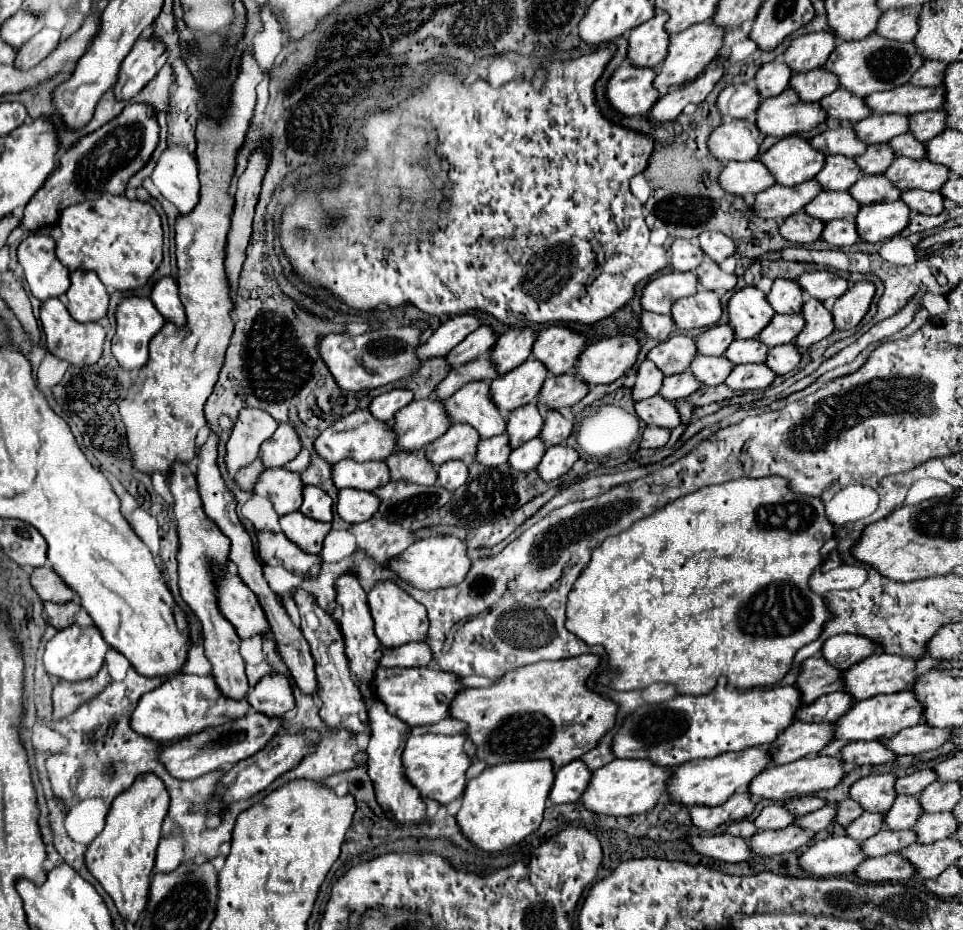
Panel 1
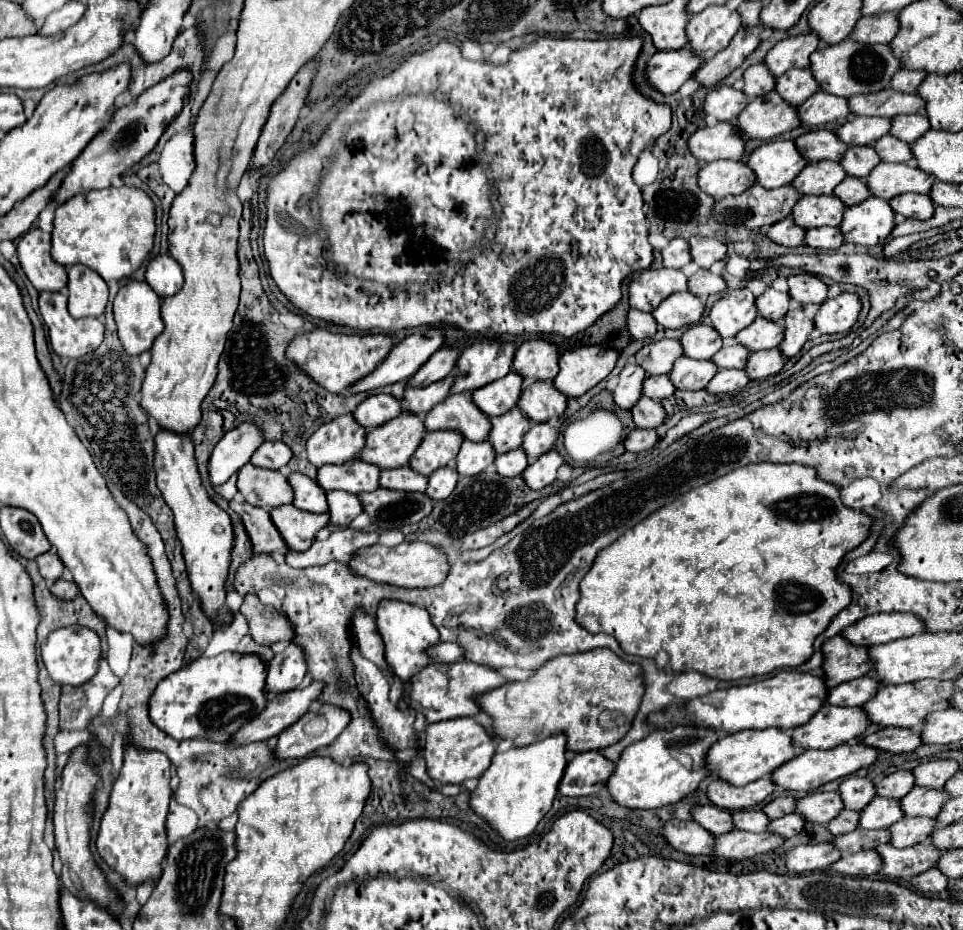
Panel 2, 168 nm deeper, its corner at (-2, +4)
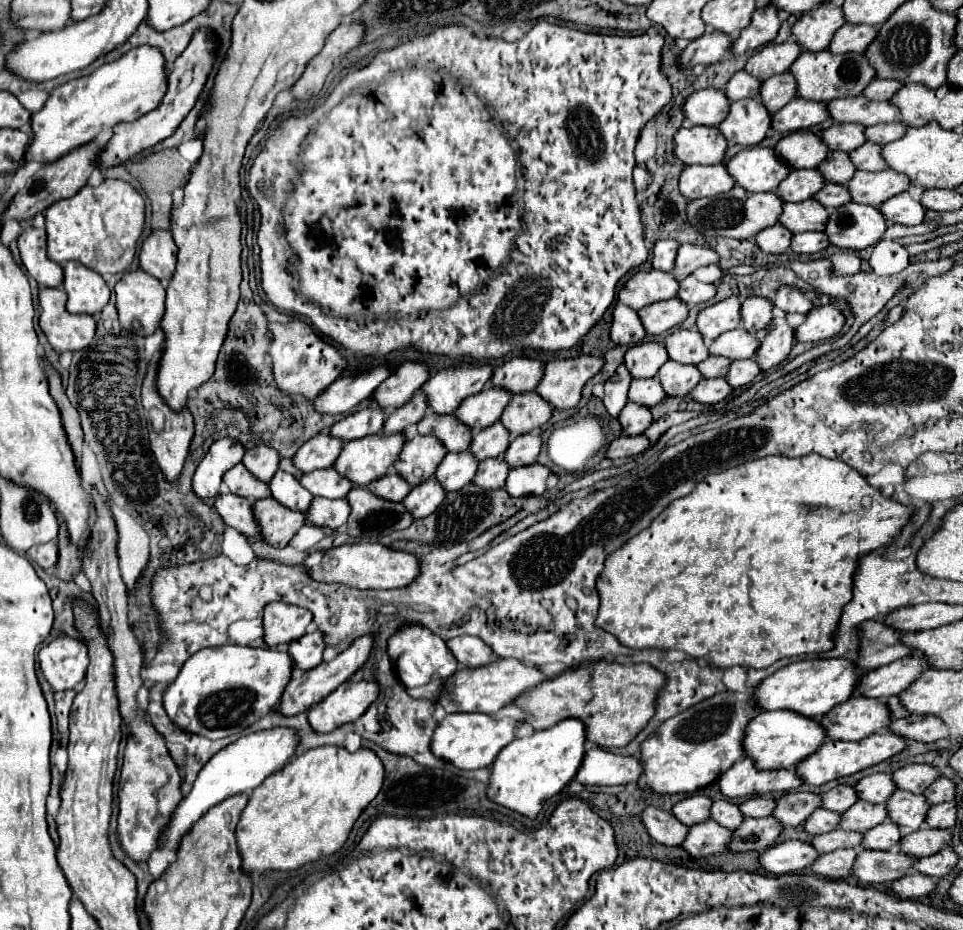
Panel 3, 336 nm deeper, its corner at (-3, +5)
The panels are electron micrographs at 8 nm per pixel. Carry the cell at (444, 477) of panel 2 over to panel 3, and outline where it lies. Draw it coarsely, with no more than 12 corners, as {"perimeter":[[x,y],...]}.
{"perimeter":[[436,478],[418,484],[404,498],[414,518],[432,514],[446,498]]}

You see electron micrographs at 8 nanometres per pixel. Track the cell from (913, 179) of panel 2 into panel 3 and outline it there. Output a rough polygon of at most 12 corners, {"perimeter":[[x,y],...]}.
{"perimeter":[[856,172],[848,184],[852,200],[880,206],[906,192],[902,172]]}

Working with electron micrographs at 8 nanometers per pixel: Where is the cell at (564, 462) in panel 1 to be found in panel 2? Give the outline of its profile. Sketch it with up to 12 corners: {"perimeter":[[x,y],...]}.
{"perimeter":[[557,451],[527,465],[521,479],[539,491],[555,481],[563,457]]}

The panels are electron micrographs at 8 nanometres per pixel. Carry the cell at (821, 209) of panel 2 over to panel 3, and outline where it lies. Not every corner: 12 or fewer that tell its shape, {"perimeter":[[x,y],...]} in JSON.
{"perimeter":[[818,200],[784,204],[780,224],[792,234],[824,230],[828,210]]}

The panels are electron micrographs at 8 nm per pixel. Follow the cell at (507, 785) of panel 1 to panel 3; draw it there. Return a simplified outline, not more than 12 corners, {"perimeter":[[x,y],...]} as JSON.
{"perimeter":[[576,718],[512,740],[488,798],[526,818],[578,772]]}

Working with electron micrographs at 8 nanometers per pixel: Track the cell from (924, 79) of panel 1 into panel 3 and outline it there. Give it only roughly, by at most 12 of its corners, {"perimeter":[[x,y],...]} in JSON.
{"perimeter":[[876,78],[862,96],[890,100],[902,80]]}

